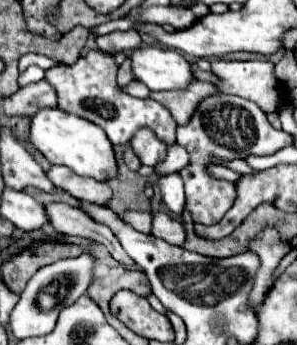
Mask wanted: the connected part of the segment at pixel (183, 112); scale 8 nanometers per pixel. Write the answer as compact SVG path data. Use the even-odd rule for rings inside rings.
M194 82L194 86L190 86L190 90L152 92L150 98L160 102L162 106L166 106L178 124L186 124L198 110L200 102L214 94L220 94L220 90L216 86L212 86L208 82Z

